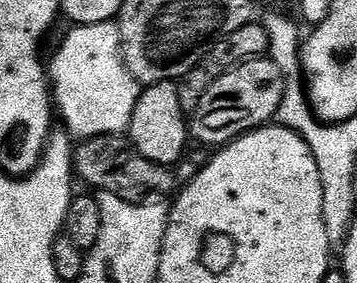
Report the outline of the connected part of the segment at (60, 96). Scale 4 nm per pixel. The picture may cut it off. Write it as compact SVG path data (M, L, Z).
M92 22L82 28L73 28L65 36L61 49L51 64L51 92L55 97L55 108L65 119L64 127L78 141L108 137L108 132L124 133L128 129L139 95L139 81L125 67L121 55L121 29L113 22Z

